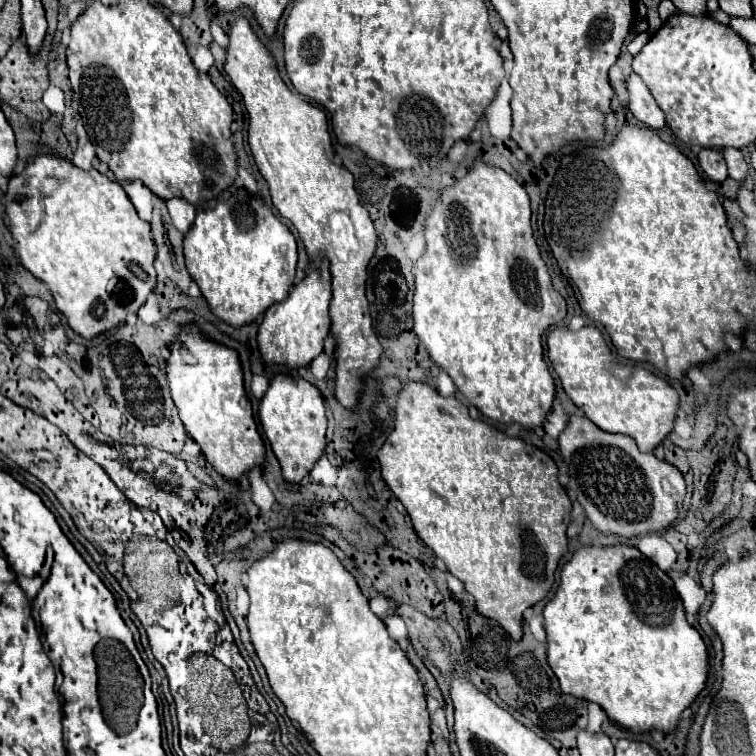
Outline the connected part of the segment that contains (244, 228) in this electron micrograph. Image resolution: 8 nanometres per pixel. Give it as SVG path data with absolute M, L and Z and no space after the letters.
M244 188L230 194L228 200L218 202L214 208L200 210L190 232L184 238L186 268L192 280L198 284L210 310L230 326L252 324L272 304L282 302L296 278L296 238L290 230L264 206L258 196L248 194Z

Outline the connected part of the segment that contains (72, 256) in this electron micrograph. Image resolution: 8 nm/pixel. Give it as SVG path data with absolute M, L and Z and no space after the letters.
M40 154L18 176L8 180L6 214L10 218L10 234L18 260L50 286L56 308L66 316L68 326L78 336L90 340L116 328L128 314L136 314L148 294L152 294L156 286L156 246L150 236L150 224L136 214L124 188L98 170L80 170L66 160Z

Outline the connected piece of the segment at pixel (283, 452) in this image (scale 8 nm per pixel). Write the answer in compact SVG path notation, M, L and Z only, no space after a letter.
M278 374L260 402L260 424L282 466L282 476L296 484L322 458L326 448L326 408L316 386L290 374Z

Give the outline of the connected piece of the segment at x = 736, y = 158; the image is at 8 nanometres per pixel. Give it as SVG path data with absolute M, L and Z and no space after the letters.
M722 148L722 154L724 154L724 160L728 164L728 174L730 178L734 180L744 180L748 176L748 164L744 162L740 150L734 150L734 148Z

